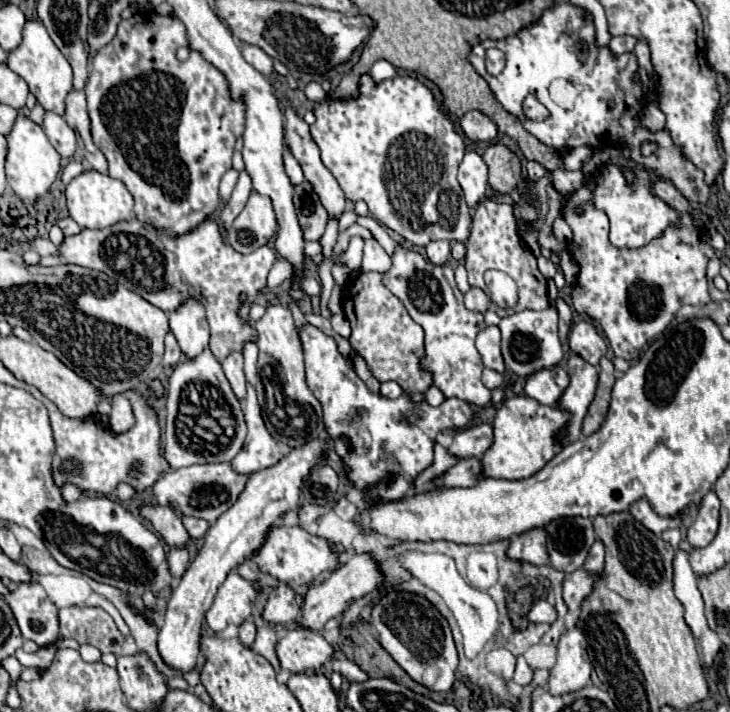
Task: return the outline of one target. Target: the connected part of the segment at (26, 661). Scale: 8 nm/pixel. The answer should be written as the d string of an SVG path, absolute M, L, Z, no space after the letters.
M44 646L44 648L40 648L34 654L26 654L24 650L18 650L16 652L16 658L18 658L18 662L22 666L38 666L38 668L44 670L52 662L54 652L56 652L56 646Z

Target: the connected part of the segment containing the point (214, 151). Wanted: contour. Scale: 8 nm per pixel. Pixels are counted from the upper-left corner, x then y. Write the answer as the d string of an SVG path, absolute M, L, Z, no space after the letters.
M136 12L132 18L120 22L116 38L108 46L104 46L104 50L100 50L94 56L90 78L88 78L88 84L84 88L86 102L88 102L86 108L88 108L88 116L90 116L92 140L104 152L104 156L108 158L110 176L122 180L126 184L126 188L130 190L130 194L134 198L134 214L136 214L136 218L140 222L148 222L148 224L152 224L158 230L164 230L168 234L186 234L188 230L196 228L204 218L208 218L210 212L214 212L214 208L220 204L218 184L220 184L224 172L228 168L232 168L234 144L236 144L236 138L244 132L244 114L246 114L246 104L242 100L232 100L226 76L216 66L206 62L202 58L202 54L196 52L196 50L190 50L188 60L180 62L176 58L176 50L180 46L188 46L188 36L186 36L186 26L182 24L182 20L178 16L160 16L156 12Z

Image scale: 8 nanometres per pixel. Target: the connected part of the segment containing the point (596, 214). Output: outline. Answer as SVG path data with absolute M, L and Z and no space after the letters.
M654 180L652 192L678 212L678 222L672 222L662 236L636 250L610 244L608 216L592 202L594 182L570 194L562 214L574 234L568 252L580 268L572 290L572 306L594 324L600 324L608 344L614 344L614 354L624 360L638 358L644 346L670 324L680 306L704 306L710 302L706 266L714 250L700 240L698 220L692 216L690 202L664 180Z

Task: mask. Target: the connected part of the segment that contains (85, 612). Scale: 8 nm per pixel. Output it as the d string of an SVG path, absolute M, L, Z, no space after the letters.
M60 608L58 622L62 638L74 638L78 644L92 644L104 654L112 652L118 656L122 650L124 636L102 608Z

